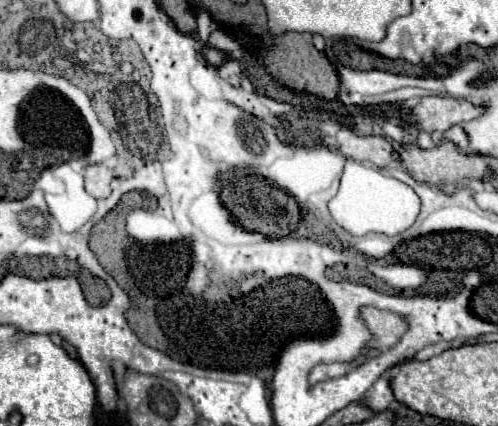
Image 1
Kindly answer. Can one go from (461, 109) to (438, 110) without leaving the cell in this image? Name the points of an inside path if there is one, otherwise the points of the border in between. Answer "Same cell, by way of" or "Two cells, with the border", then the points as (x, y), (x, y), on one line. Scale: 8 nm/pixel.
Same cell, by way of (449, 113)

